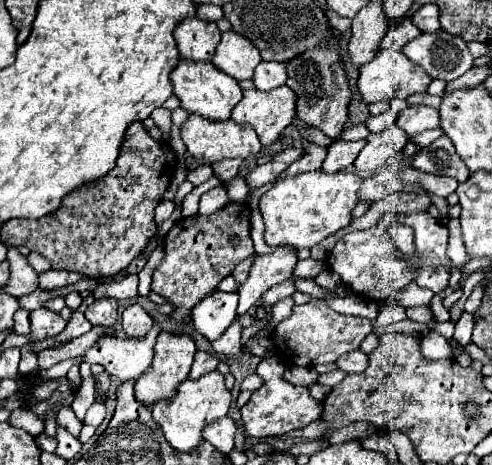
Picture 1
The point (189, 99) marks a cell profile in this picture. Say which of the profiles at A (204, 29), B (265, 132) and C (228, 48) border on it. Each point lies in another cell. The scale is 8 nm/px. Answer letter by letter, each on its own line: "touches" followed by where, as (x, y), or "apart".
A: touches (195, 61)
B: touches (236, 104)
C: touches (224, 71)

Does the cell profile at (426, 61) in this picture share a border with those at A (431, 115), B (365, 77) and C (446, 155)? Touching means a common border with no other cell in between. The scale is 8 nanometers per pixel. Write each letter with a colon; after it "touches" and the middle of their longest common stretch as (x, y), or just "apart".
A: apart
B: touches (417, 63)
C: apart

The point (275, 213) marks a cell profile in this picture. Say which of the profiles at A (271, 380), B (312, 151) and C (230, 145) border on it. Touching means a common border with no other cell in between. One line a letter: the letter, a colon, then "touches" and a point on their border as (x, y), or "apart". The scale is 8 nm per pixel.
A: apart
B: touches (300, 173)
C: apart

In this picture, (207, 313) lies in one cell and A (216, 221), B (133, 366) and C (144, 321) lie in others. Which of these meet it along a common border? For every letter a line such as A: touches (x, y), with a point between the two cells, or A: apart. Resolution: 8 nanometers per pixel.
A: touches (198, 303)
B: apart
C: apart

